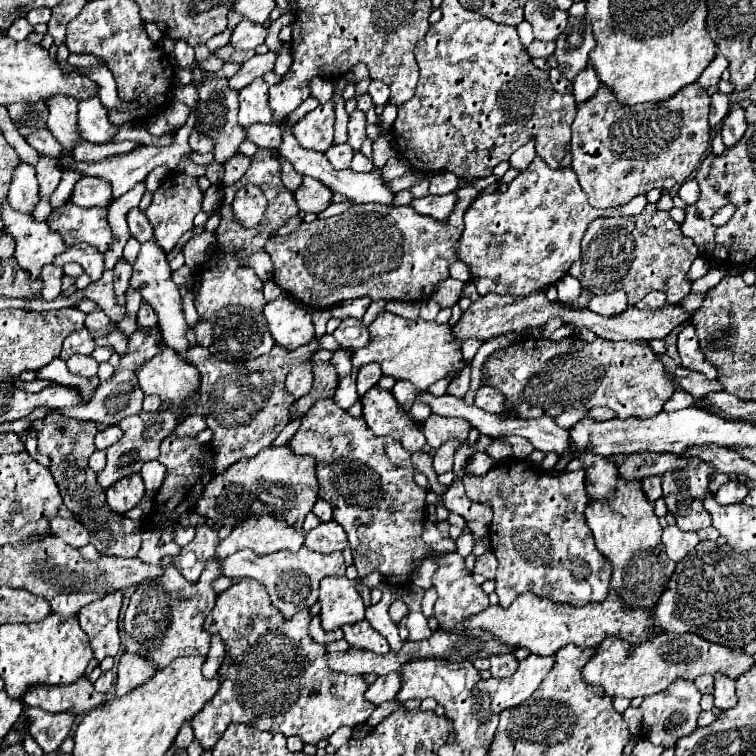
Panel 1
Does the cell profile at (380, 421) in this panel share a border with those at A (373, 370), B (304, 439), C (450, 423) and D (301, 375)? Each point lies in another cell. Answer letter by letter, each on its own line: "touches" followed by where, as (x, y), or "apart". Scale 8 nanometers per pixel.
A: touches (368, 390)
B: touches (385, 435)
C: touches (423, 434)
D: apart

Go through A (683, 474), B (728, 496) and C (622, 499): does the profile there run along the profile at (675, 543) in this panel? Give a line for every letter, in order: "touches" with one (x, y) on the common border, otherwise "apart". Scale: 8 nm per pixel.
A: touches (684, 530)
B: apart
C: touches (664, 548)

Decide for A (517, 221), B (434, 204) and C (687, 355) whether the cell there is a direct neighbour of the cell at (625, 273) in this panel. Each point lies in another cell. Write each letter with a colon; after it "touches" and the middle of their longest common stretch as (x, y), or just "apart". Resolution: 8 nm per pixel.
A: touches (594, 220)
B: apart
C: apart

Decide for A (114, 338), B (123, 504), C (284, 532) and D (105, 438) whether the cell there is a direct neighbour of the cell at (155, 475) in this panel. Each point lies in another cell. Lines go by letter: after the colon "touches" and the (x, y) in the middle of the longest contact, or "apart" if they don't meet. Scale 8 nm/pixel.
A: apart
B: touches (143, 482)
C: apart
D: apart

